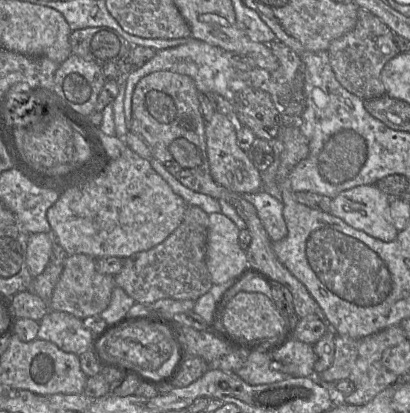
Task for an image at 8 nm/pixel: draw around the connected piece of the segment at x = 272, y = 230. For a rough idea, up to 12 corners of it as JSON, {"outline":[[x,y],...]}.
{"outline":[[263,190],[244,194],[273,242],[287,236],[283,202]]}

